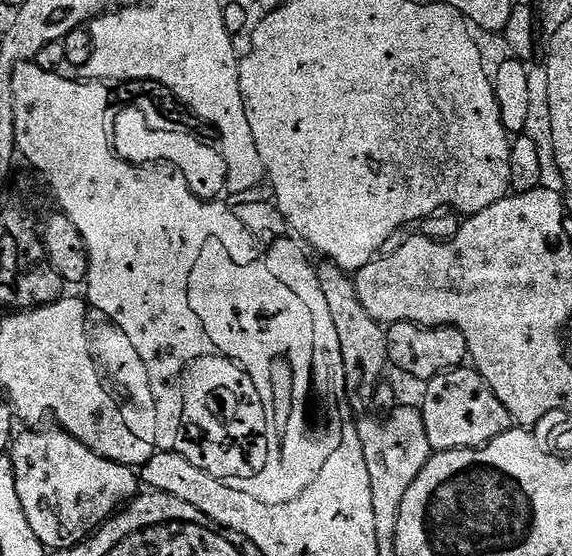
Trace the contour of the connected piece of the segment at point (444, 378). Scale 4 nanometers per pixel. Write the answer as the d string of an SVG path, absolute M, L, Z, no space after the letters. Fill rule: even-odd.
M463 365L453 367L450 371L442 371L429 380L425 387L420 410L431 452L482 447L511 430L512 420L508 409L500 405L500 397L492 393L490 386L482 380L482 375L473 366Z

